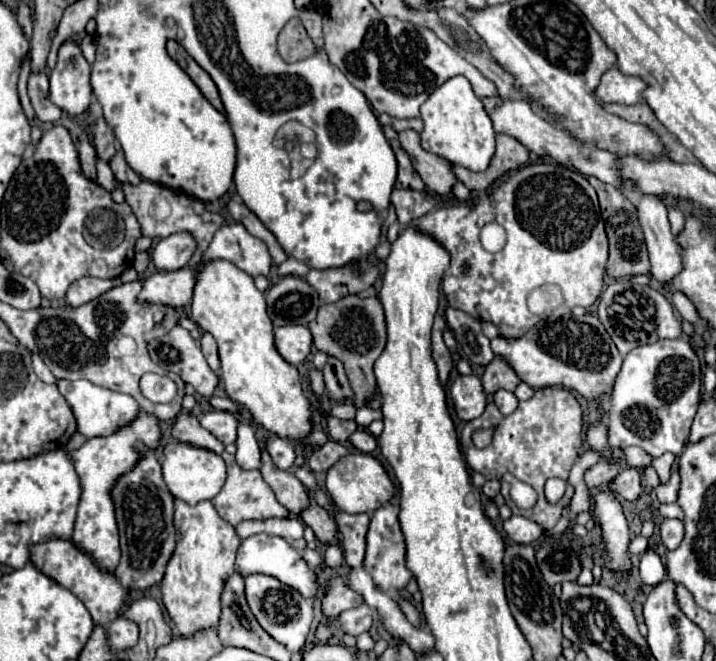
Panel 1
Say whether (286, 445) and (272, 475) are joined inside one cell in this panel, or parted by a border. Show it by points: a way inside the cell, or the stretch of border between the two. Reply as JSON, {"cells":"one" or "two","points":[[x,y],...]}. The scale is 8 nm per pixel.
{"cells":"two","points":[[263,445],[265,451],[270,455],[271,461],[280,470],[292,470]]}

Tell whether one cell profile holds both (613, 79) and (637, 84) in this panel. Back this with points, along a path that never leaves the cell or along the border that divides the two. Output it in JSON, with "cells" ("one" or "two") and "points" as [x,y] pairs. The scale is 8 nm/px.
{"cells":"one","points":[[623,84]]}

